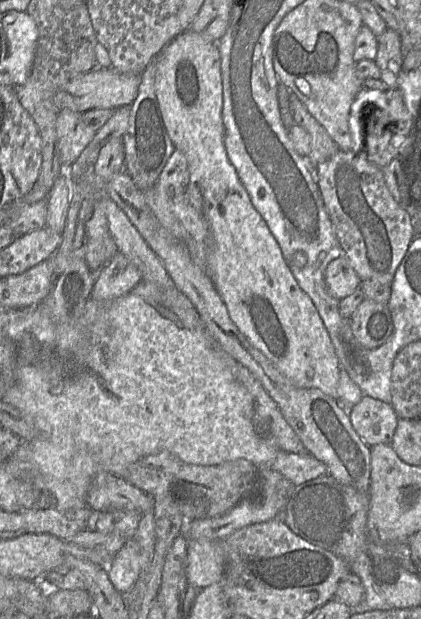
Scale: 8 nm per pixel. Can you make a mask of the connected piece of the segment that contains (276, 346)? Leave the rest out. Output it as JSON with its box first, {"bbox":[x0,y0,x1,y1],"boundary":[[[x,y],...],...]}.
{"bbox":[155,30,340,401],"boundary":[[[191,30],[175,37],[159,53],[155,92],[168,136],[187,159],[190,174],[187,198],[205,218],[210,230],[206,272],[224,301],[231,320],[249,343],[265,355],[295,386],[317,388],[339,401],[337,388],[340,363],[328,331],[311,298],[300,288],[280,246],[253,206],[235,167],[228,159],[224,145],[223,84],[218,43],[211,42]]]}

